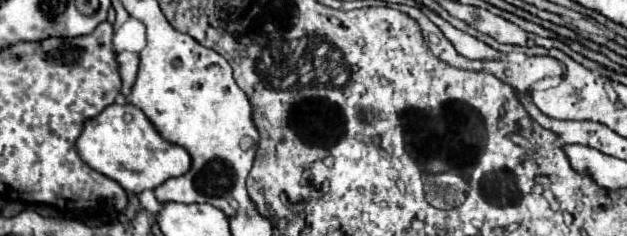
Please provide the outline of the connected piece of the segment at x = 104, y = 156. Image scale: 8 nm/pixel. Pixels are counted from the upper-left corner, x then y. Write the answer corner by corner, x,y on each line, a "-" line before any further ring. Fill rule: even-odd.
112,103
98,117
84,121
84,129
76,139
76,151
86,165
114,179
126,191
132,193
156,189
166,179
184,175
192,165
188,151
164,141
160,133
152,127
152,123
146,119
146,115
130,103

